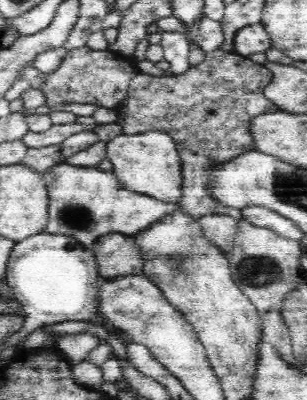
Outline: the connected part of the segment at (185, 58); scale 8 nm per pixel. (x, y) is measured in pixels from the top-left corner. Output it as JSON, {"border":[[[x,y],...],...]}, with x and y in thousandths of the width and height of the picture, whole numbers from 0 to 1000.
{"border":[[[524,78],[524,115],[534,125],[534,150],[554,163],[550,178],[590,188],[622,170],[616,155],[619,115],[609,85],[596,78]]]}

